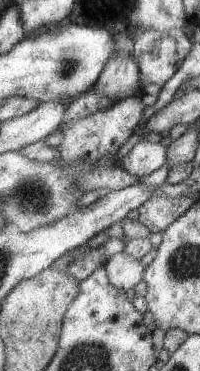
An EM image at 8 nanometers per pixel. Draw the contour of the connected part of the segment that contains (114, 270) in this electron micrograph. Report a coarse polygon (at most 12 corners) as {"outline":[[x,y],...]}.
{"outline":[[124,252],[103,265],[112,286],[125,292],[143,281],[140,259]]}

